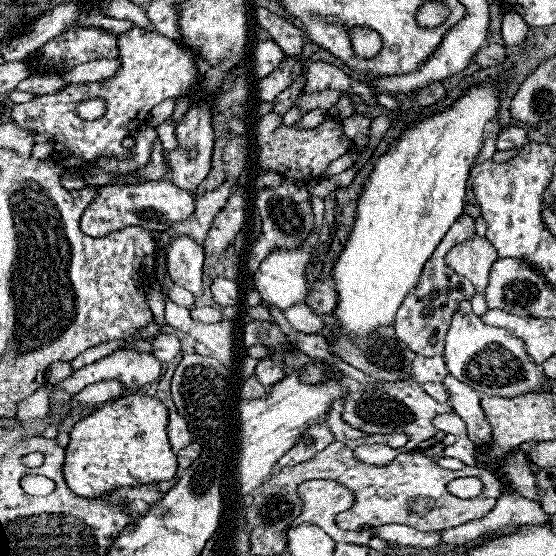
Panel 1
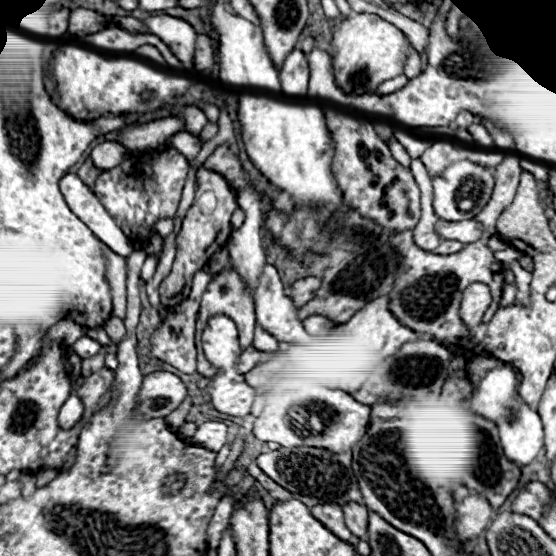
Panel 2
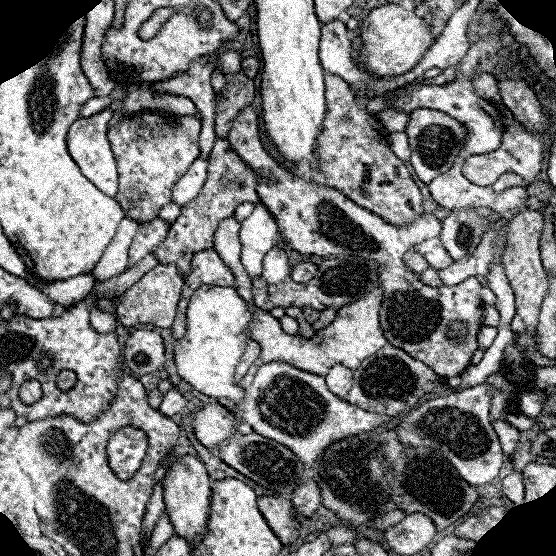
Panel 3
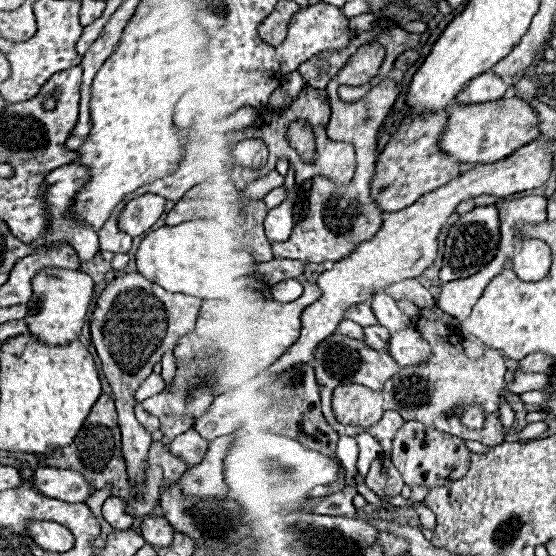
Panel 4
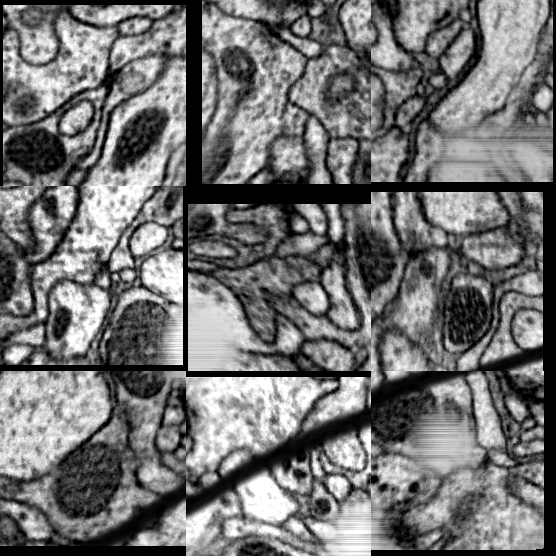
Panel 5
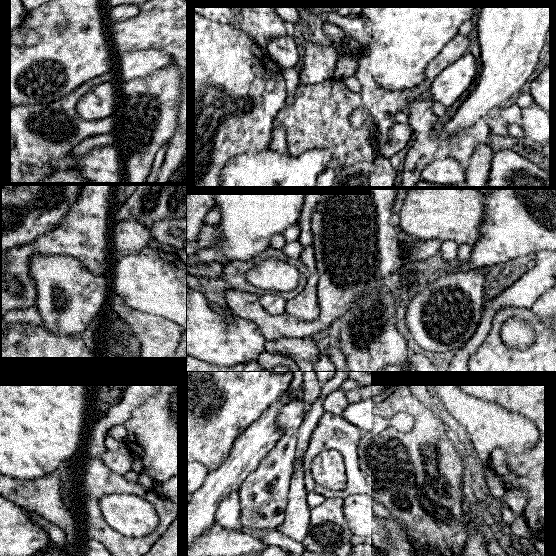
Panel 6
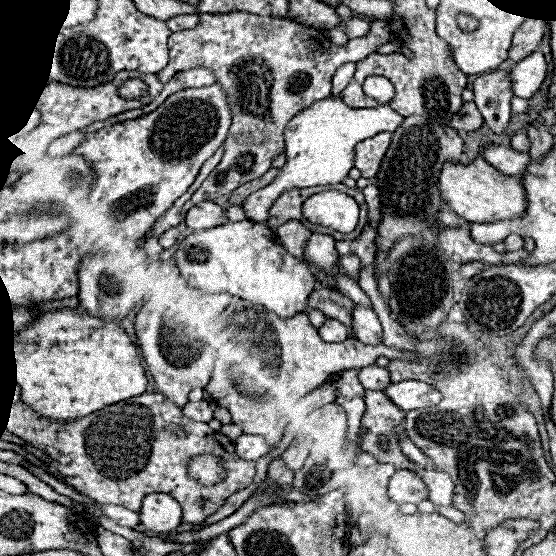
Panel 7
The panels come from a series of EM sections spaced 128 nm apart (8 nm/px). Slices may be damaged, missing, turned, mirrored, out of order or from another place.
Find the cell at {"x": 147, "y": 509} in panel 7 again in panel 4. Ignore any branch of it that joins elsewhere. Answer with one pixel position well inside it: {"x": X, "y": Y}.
{"x": 157, "y": 531}

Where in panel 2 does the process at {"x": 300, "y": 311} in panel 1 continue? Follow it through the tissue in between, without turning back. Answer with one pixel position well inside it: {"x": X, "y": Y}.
{"x": 319, "y": 326}

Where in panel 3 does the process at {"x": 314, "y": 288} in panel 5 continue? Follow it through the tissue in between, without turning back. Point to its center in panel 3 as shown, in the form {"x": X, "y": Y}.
{"x": 276, "y": 268}

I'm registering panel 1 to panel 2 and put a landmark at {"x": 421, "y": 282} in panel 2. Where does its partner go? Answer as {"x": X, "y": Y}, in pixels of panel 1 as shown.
{"x": 383, "y": 388}

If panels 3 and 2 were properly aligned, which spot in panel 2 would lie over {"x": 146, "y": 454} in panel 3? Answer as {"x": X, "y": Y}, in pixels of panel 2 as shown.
{"x": 187, "y": 480}

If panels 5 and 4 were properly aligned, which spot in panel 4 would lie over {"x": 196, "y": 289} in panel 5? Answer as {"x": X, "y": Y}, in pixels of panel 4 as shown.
{"x": 191, "y": 245}

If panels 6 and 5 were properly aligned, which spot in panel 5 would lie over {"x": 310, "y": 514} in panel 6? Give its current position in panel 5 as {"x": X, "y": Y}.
{"x": 329, "y": 491}

